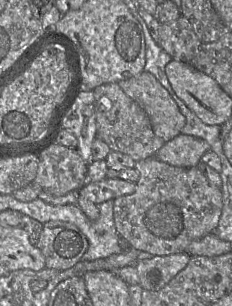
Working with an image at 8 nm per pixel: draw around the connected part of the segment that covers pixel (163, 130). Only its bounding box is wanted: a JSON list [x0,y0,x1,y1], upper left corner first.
[118,71,186,143]

